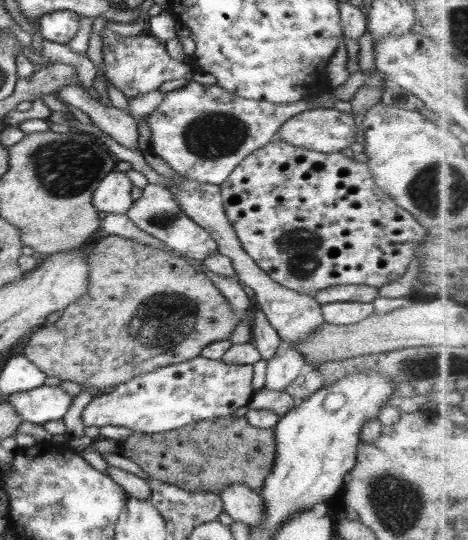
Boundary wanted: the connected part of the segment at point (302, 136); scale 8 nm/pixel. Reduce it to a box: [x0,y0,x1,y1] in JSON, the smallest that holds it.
[275,107,357,154]

